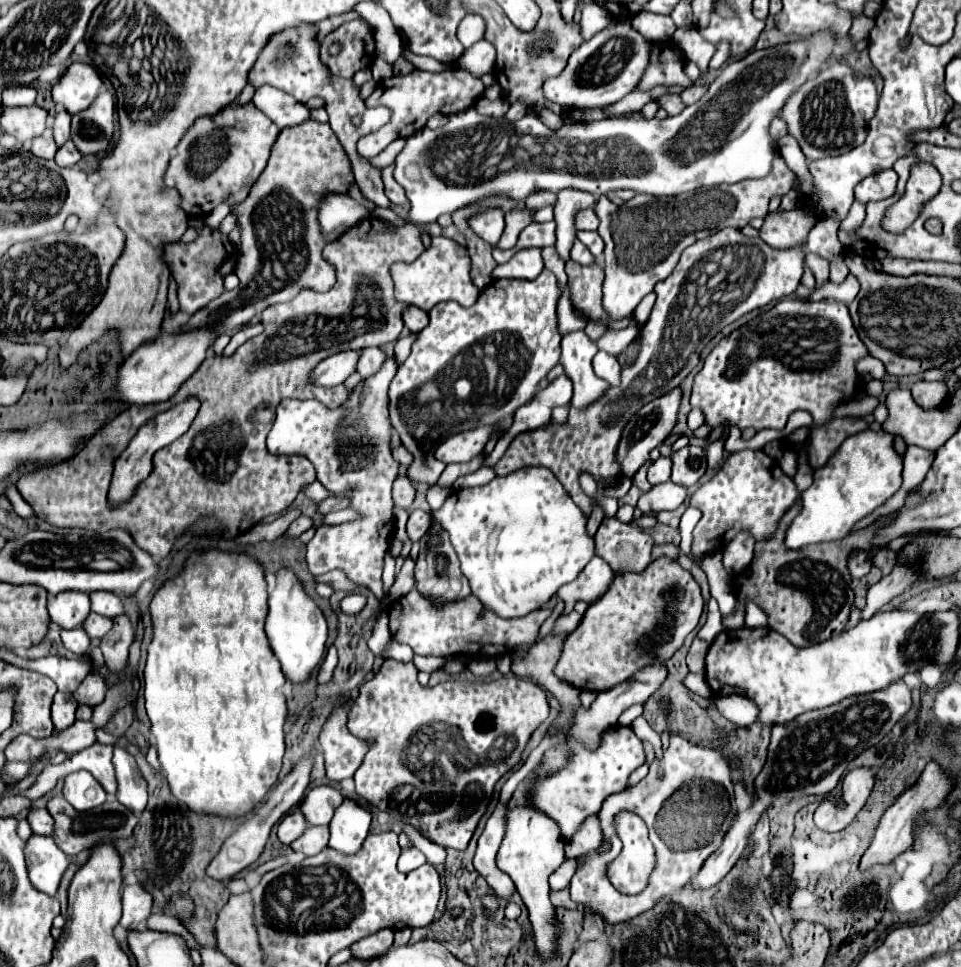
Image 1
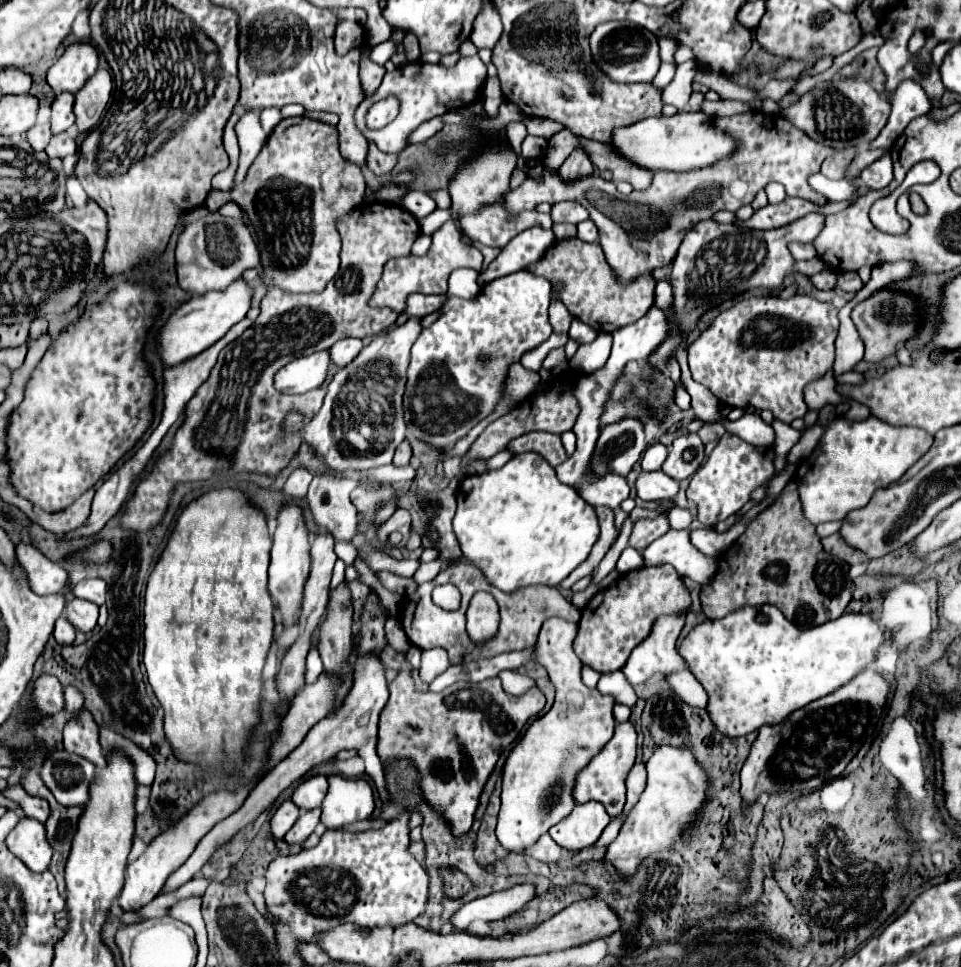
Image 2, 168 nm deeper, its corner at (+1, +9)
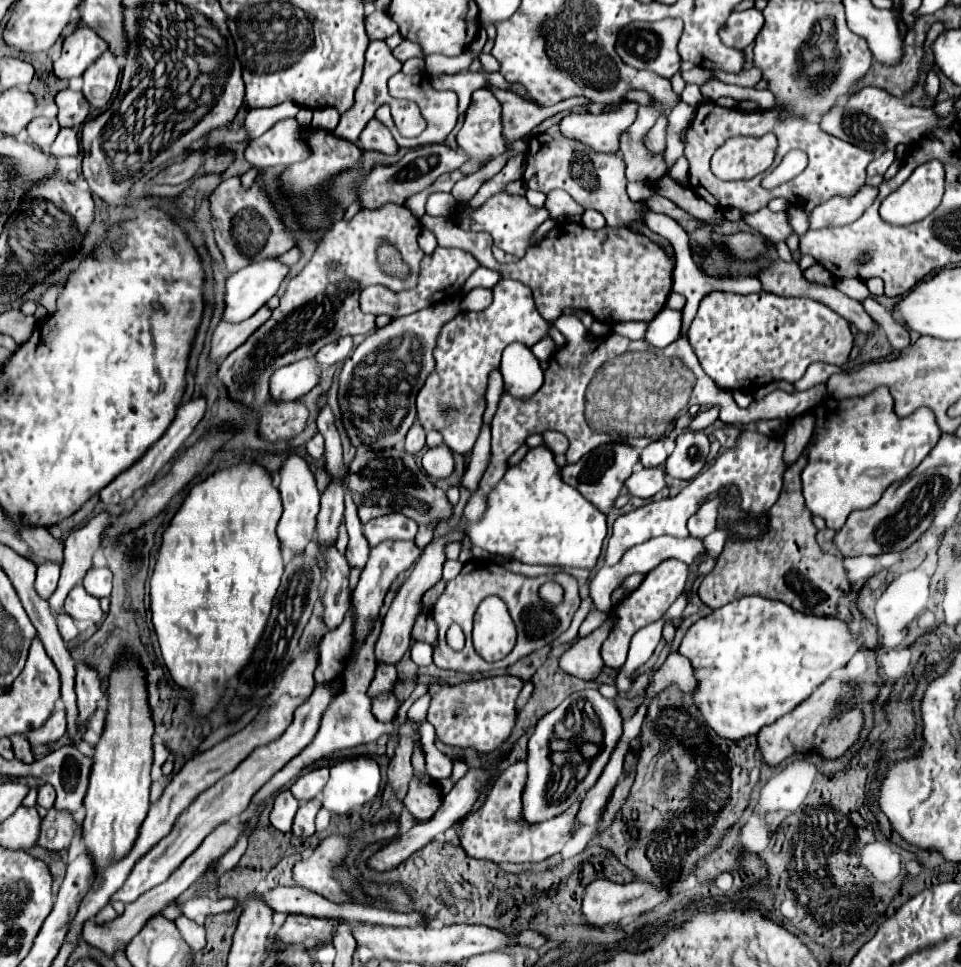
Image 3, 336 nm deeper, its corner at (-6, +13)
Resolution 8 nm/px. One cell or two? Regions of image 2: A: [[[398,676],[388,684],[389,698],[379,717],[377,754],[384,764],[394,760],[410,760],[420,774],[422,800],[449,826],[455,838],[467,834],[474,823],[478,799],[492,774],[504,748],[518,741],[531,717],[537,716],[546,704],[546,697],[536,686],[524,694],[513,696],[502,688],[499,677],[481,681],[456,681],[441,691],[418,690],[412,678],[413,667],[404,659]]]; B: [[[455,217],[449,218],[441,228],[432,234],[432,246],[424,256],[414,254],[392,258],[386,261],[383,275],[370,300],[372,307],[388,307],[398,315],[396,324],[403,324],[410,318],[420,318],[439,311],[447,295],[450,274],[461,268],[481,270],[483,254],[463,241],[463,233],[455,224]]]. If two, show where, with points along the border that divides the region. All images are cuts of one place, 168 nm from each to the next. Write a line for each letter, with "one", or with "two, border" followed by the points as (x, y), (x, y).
A: one
B: two, border (444, 295), (420, 292), (410, 293), (405, 298), (403, 309), (399, 313)

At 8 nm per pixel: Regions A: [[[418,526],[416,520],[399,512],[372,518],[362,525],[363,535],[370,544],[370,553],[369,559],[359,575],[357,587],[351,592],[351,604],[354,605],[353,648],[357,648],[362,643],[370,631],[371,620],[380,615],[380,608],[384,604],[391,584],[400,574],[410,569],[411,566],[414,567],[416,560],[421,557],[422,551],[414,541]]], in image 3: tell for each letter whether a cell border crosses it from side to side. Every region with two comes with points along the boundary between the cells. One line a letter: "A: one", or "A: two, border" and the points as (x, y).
A: two, border (413, 540), (385, 539), (370, 547)

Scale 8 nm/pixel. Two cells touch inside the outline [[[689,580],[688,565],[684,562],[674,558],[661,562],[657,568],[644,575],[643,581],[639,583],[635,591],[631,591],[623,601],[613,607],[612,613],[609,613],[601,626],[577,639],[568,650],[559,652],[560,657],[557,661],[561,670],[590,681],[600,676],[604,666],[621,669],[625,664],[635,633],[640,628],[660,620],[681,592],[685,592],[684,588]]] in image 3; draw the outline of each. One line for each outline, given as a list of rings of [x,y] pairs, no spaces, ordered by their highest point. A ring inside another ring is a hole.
[[[674,558],[661,562],[657,568],[644,575],[644,579],[639,583],[637,589],[631,591],[623,601],[612,609],[612,613],[616,614],[617,623],[600,650],[605,666],[621,669],[625,664],[630,643],[635,633],[640,628],[660,620],[681,592],[685,592],[684,588],[689,580],[688,565]]]
[[[609,613],[601,626],[577,639],[568,650],[559,652],[557,661],[561,670],[586,681],[597,679],[605,666],[600,650],[616,623],[616,614]]]

